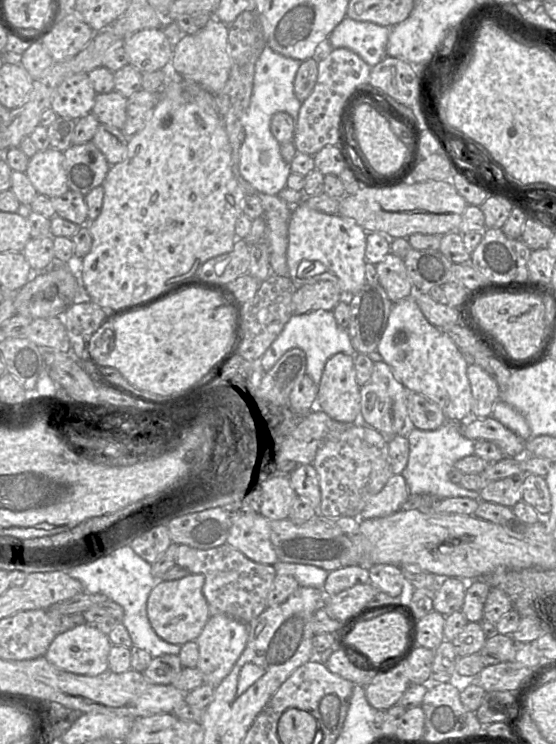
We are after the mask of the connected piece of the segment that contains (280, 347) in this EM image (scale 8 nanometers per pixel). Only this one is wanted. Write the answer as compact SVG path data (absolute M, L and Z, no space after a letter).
M316 310L305 314L293 314L279 336L273 341L258 361L261 372L269 371L281 356L292 348L300 348L306 355L306 374L318 386L327 360L337 353L354 356L354 350L347 330L336 322L332 311Z

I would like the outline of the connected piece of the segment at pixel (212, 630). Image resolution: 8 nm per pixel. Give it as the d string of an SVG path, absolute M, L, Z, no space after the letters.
M224 614L209 618L196 639L199 647L199 660L196 667L203 674L203 684L217 686L231 672L246 647L248 637L249 627L246 623Z

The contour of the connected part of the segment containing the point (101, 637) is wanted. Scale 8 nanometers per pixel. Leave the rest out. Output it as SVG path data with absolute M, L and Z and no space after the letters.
M84 623L59 633L44 657L67 672L97 676L109 670L111 647L108 635L95 625Z

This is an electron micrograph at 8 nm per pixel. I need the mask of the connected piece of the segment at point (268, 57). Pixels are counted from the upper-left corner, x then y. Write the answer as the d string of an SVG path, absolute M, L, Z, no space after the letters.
M265 46L255 65L253 91L250 104L241 117L244 129L244 141L240 147L239 171L241 176L258 192L277 195L290 206L301 203L306 196L303 191L295 191L286 187L291 169L280 153L281 144L273 136L270 124L277 112L286 112L294 120L294 128L298 120L302 102L294 92L294 80L301 66L301 61L283 56L269 46Z

